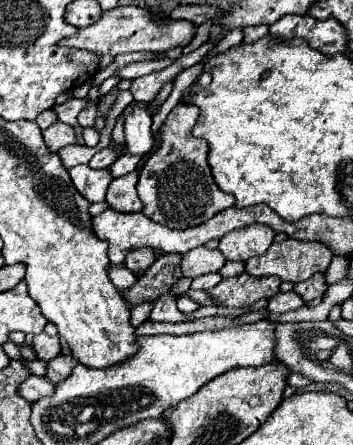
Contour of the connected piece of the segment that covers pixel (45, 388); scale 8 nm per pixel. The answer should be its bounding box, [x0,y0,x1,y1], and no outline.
[19,376,55,404]

